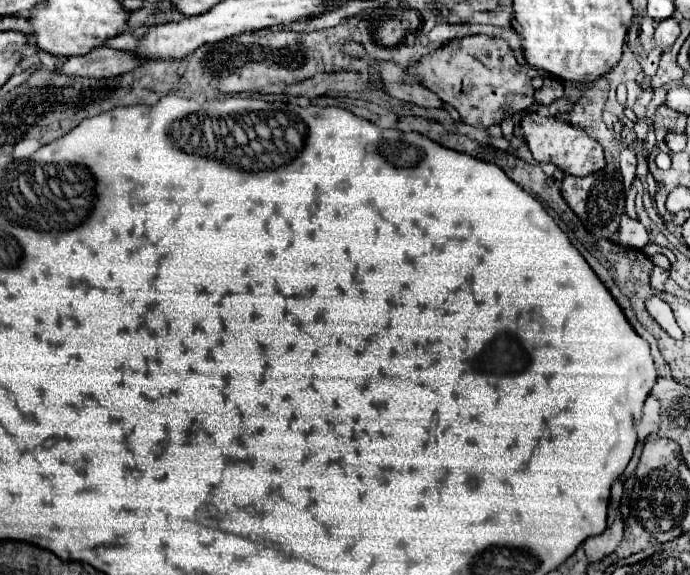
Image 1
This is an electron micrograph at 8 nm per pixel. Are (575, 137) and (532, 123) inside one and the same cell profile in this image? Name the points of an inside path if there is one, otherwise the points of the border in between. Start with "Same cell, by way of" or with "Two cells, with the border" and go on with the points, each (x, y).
Same cell, by way of (545, 130)

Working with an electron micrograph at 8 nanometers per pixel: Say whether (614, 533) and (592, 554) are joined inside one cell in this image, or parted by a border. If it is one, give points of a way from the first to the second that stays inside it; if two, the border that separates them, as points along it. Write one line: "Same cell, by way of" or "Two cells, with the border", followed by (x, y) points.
Same cell, by way of (604, 543)

